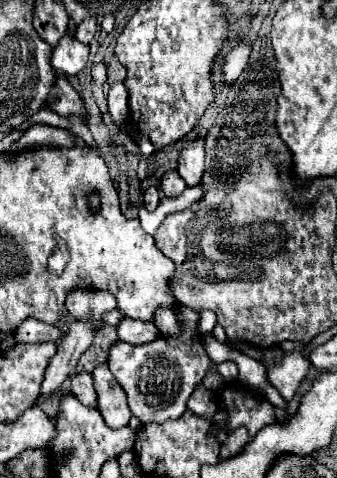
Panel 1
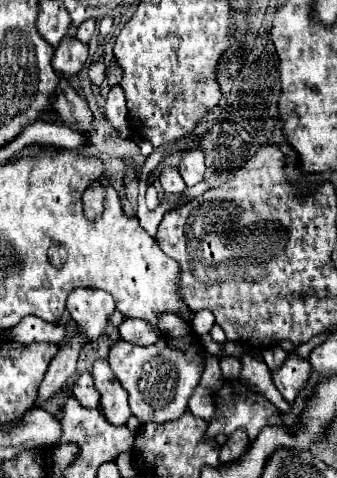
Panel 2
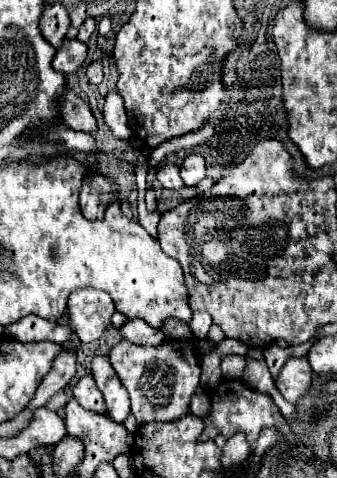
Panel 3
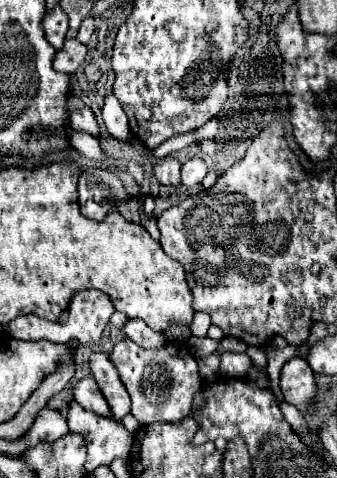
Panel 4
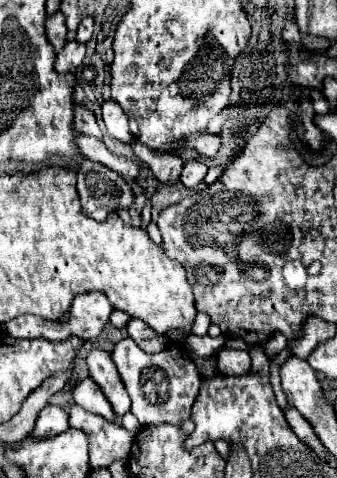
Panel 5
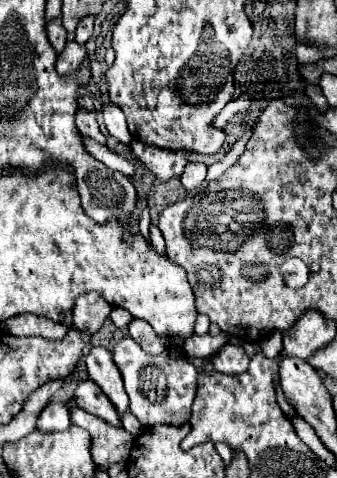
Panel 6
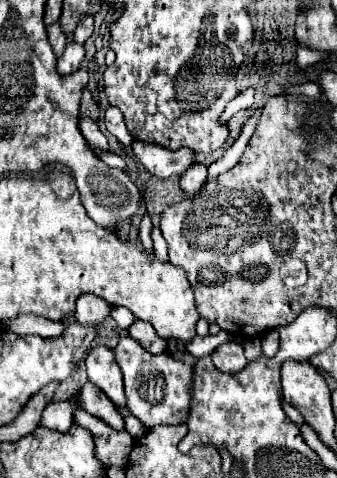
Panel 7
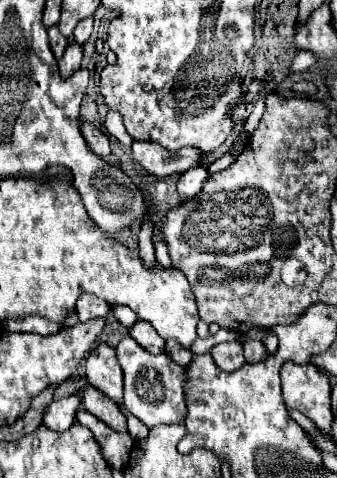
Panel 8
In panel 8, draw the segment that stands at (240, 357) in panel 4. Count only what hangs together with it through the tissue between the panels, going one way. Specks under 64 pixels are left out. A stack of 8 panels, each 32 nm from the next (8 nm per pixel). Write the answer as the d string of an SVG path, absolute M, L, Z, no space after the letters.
M240 342L217 344L212 348L211 356L216 365L226 372L235 371L246 364L244 354L242 354L242 344Z

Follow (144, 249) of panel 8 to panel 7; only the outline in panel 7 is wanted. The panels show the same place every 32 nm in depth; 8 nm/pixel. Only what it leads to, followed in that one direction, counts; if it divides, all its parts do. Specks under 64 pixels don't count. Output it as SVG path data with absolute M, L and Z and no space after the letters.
M144 212L144 214L142 214L142 220L140 220L140 240L142 240L142 244L144 244L144 248L146 248L148 254L152 252L152 238L150 238L150 232L152 232L150 214Z

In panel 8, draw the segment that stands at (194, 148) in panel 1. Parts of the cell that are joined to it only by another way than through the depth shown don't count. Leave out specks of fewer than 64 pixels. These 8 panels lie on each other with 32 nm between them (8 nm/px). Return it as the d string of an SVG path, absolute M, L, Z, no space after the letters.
M202 164L186 170L186 172L180 176L180 180L178 180L178 194L180 194L184 200L196 196L196 194L200 192L200 188L204 186L206 176L208 176L208 172L206 172L206 168L204 168Z

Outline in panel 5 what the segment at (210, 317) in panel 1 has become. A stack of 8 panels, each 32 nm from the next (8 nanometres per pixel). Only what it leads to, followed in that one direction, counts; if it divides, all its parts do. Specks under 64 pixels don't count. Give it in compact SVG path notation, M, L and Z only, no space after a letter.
M198 312L198 314L196 314L196 320L194 320L194 324L192 324L192 334L204 336L204 334L208 332L208 326L210 326L210 318L204 316L202 312Z

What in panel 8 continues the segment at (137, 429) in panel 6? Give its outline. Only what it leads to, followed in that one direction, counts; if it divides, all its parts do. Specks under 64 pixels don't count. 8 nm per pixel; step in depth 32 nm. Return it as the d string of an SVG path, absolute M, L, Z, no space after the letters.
M128 414L126 422L128 422L128 432L130 432L130 436L132 436L134 440L140 440L140 438L148 436L148 428L146 428L140 420L136 420L132 414Z

